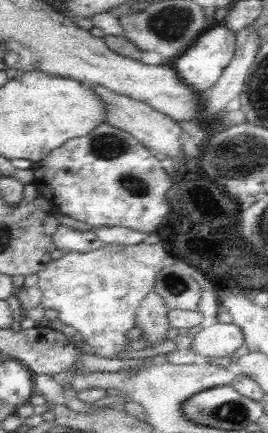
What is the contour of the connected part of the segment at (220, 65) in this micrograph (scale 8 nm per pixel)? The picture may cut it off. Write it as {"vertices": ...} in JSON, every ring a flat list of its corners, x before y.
{"vertices":[[225,24,213,25,201,34,197,41,186,50,186,53,174,61,172,66,178,72,178,76,200,94,205,89,210,89,220,78,223,70,234,59,235,51,236,34]]}

